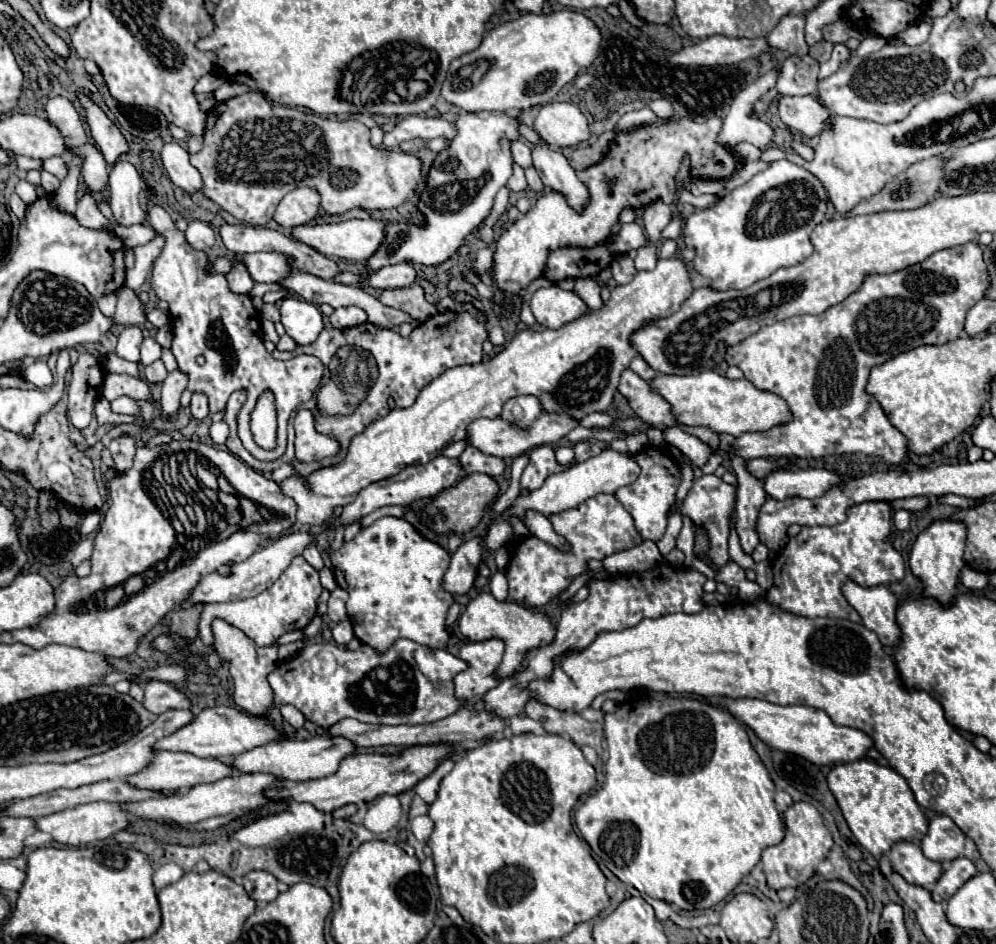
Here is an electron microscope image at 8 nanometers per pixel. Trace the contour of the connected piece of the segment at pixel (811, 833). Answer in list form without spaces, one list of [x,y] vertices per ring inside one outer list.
[[[805,801],[793,803],[785,813],[785,839],[779,845],[767,847],[761,855],[763,873],[767,875],[767,885],[771,889],[783,889],[783,887],[799,887],[803,885],[817,869],[819,861],[827,857],[829,849],[833,847],[833,839],[829,829],[823,823],[823,817],[819,811]]]

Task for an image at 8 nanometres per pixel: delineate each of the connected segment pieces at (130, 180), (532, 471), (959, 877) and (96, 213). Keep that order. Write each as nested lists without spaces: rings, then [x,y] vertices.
[[[119,161],[109,175],[109,205],[119,225],[143,225],[145,211],[141,209],[143,181],[129,161]]]
[[[549,445],[535,447],[535,449],[529,451],[529,465],[523,471],[521,487],[529,489],[529,491],[535,491],[535,489],[539,489],[545,483],[545,479],[549,475],[561,473],[561,471],[565,471],[569,467],[571,465],[561,465],[555,459],[555,453],[553,453],[553,449]]]
[[[955,859],[951,861],[949,869],[939,877],[931,895],[935,901],[947,901],[965,881],[969,881],[977,873],[973,861],[969,859]]]
[[[85,191],[83,196],[77,202],[77,210],[75,217],[78,222],[87,228],[90,229],[99,229],[99,231],[111,231],[115,233],[115,227],[113,223],[97,209],[95,205],[95,199],[93,198],[92,193]]]

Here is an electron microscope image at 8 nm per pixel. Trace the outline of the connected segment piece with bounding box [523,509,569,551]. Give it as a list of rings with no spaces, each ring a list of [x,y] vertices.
[[[531,509],[531,511],[525,513],[523,523],[531,531],[531,535],[535,535],[535,537],[539,537],[539,539],[543,539],[543,541],[547,541],[547,543],[563,549],[563,551],[569,549],[567,543],[563,541],[563,537],[555,535],[555,531],[553,531],[553,527],[551,527],[551,523],[549,523],[549,519],[545,515],[541,515],[541,513],[537,513],[537,511]]]

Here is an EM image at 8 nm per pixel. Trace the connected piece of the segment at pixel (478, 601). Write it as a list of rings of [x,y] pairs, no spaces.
[[[483,591],[473,601],[469,601],[467,609],[459,617],[459,629],[469,641],[487,641],[487,639],[501,639],[505,643],[505,653],[501,665],[495,669],[497,679],[513,677],[519,671],[527,669],[527,659],[533,651],[541,649],[543,645],[551,645],[555,641],[557,627],[547,613],[529,609],[515,601],[497,601],[491,593]]]

